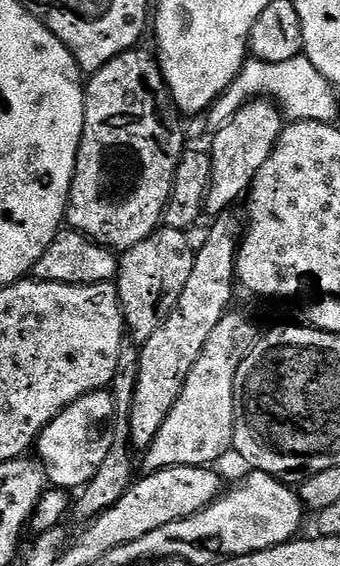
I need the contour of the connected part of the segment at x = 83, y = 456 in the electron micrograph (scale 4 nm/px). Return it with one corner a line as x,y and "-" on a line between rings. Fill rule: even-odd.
107,389
95,390
74,400
74,404
67,406
40,433
34,450
53,487
72,492
72,489
87,486
95,478
98,468
102,468
102,460
106,460
106,452
112,447
115,420
116,405
111,393

